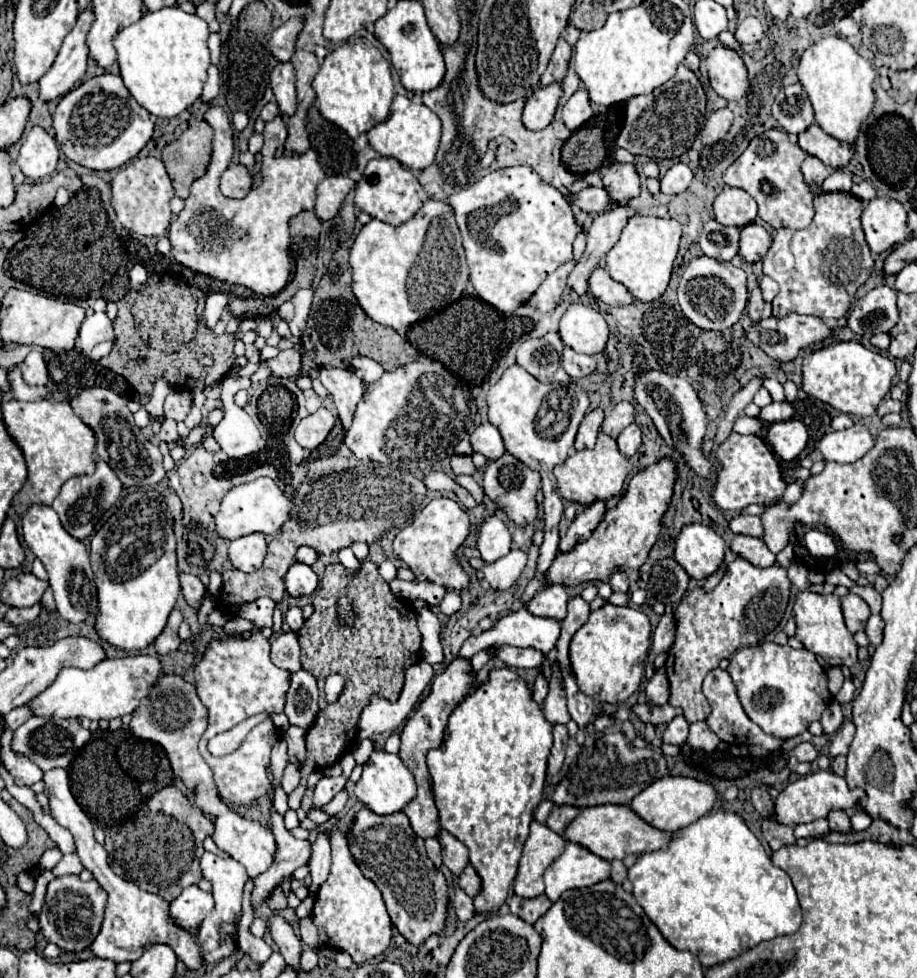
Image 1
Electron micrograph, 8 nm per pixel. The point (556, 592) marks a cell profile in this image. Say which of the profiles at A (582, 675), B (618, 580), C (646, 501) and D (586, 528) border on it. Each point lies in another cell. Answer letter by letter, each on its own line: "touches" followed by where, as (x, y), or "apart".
A: apart
B: apart
C: touches (556, 584)
D: apart

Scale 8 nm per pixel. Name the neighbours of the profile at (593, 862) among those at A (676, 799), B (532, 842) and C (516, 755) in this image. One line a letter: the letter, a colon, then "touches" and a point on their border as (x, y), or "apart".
A: apart
B: touches (549, 865)
C: apart

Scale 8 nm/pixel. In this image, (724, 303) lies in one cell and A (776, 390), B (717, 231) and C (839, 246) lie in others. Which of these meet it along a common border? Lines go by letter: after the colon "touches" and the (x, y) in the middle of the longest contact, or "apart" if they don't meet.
A: apart
B: touches (715, 259)
C: apart

